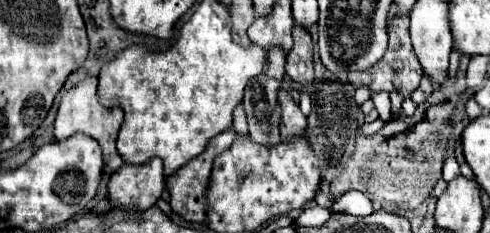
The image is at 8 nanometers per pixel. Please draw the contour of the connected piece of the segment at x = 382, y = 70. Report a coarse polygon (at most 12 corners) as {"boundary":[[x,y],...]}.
{"boundary":[[409,16],[389,20],[389,46],[377,66],[349,72],[371,92],[419,86],[421,64],[409,40]]}

